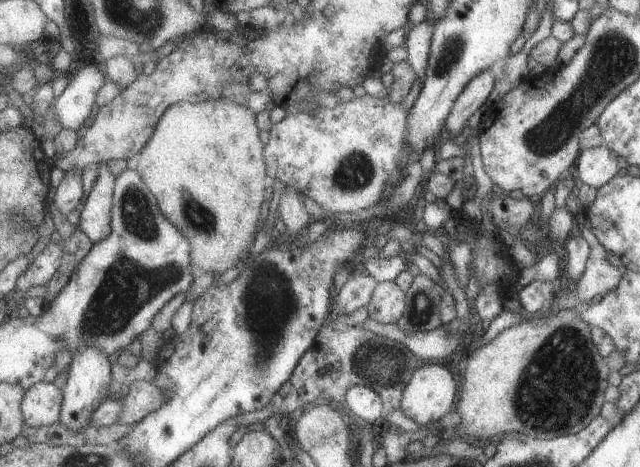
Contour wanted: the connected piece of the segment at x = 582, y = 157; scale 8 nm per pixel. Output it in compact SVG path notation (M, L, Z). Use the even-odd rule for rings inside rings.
M604 145L582 150L575 164L574 174L586 185L598 189L620 171L618 156L613 149Z

